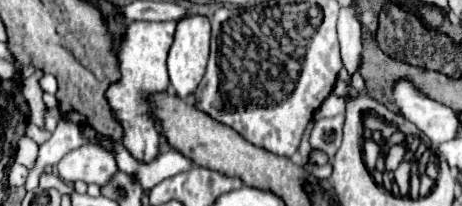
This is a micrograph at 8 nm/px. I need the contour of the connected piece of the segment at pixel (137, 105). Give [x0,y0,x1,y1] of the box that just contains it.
[106,21,176,163]

